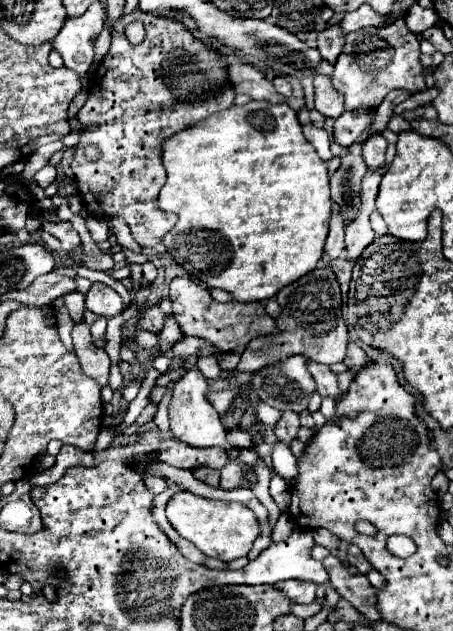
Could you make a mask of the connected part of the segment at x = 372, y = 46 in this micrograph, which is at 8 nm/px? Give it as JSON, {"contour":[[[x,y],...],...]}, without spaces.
{"contour":[[[402,19],[388,27],[366,27],[346,37],[342,55],[334,65],[332,83],[346,97],[346,109],[376,109],[392,89],[418,93],[428,89],[420,63],[418,37],[406,27]]]}

